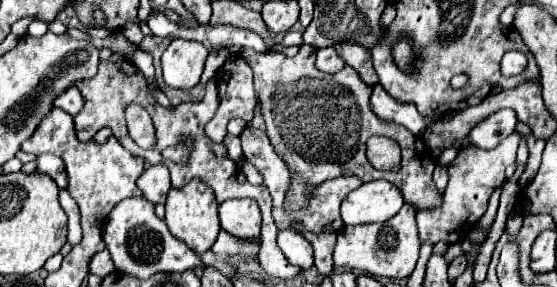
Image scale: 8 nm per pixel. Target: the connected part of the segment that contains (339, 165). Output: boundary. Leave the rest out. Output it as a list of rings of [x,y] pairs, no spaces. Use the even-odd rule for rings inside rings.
[[[303,45],[295,57],[287,57],[279,51],[261,55],[253,49],[243,49],[241,57],[247,59],[255,73],[255,91],[263,107],[269,139],[289,169],[293,169],[293,185],[287,201],[293,199],[297,205],[293,205],[291,211],[305,205],[307,185],[319,185],[321,181],[341,175],[355,175],[363,183],[385,179],[401,191],[405,203],[413,205],[415,211],[435,209],[442,204],[442,194],[431,179],[435,161],[421,155],[421,149],[427,149],[427,145],[405,127],[383,121],[371,111],[371,89],[365,87],[349,65],[335,75],[325,75],[315,69],[315,49],[309,45]],[[371,135],[387,135],[401,145],[403,171],[391,173],[371,167],[365,157],[365,141]]]

